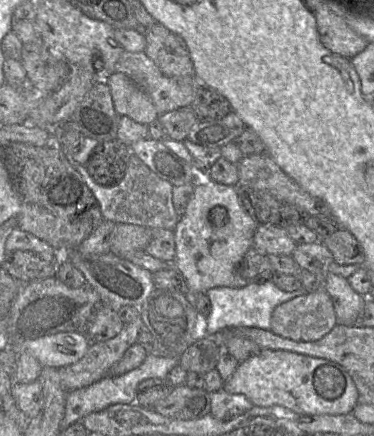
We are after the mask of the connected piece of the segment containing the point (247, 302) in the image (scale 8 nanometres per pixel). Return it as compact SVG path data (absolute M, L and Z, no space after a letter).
M269 280L264 283L249 282L242 288L213 287L206 293L211 301L211 311L206 318L202 318L203 329L207 336L212 336L223 330L243 327L270 330L272 312L278 305L310 292L303 286L299 290L286 292Z

